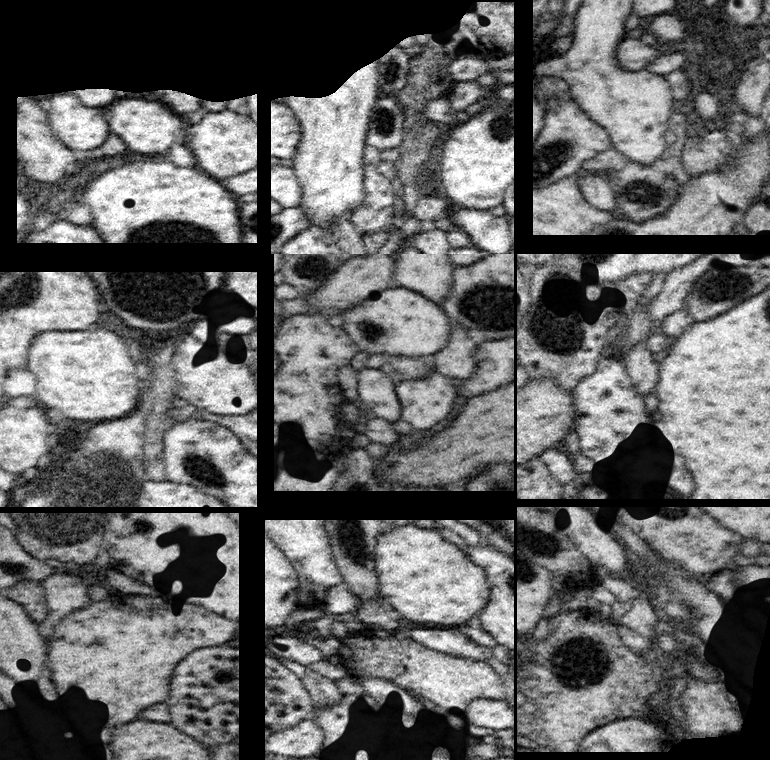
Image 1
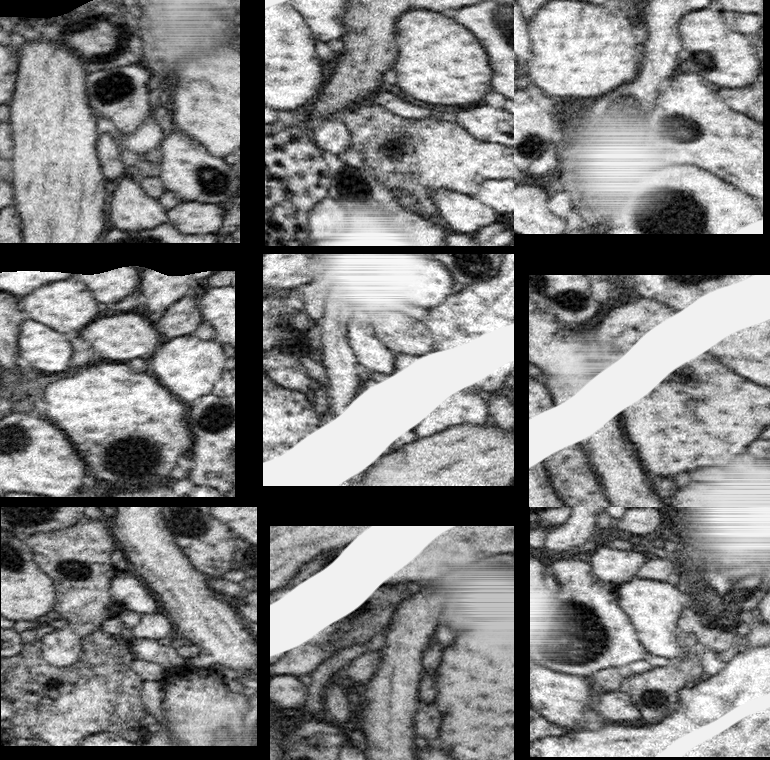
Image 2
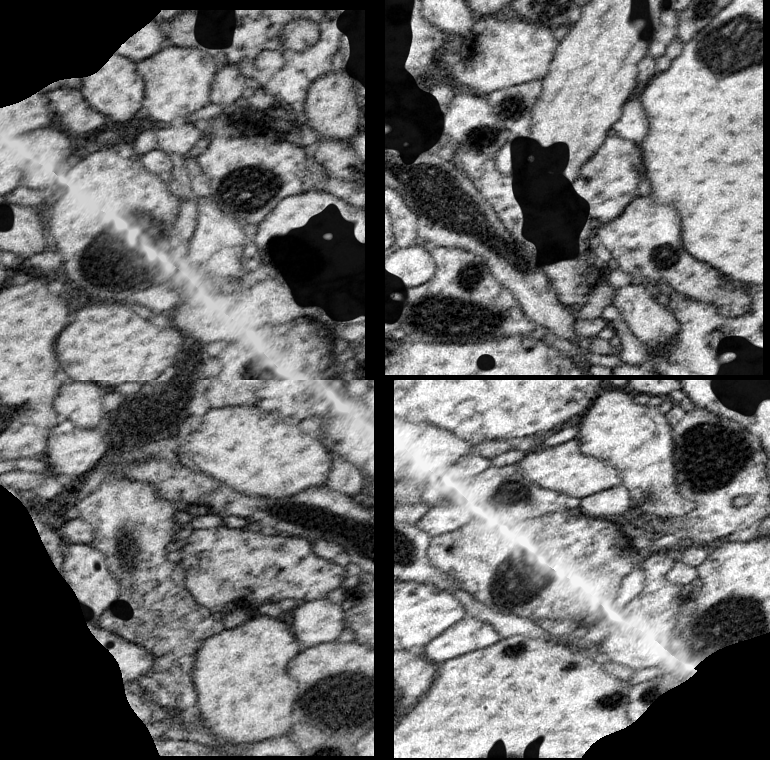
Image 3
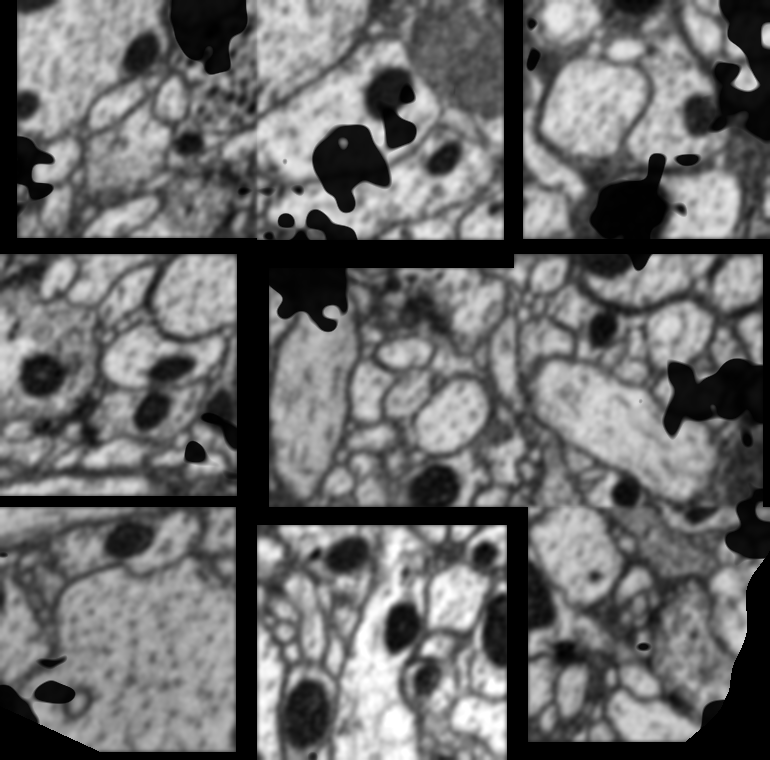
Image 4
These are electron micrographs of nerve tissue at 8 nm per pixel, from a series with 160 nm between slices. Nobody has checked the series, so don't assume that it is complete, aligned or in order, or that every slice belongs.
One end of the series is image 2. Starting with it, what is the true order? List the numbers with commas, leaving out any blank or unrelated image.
2, 4, 1, 3

